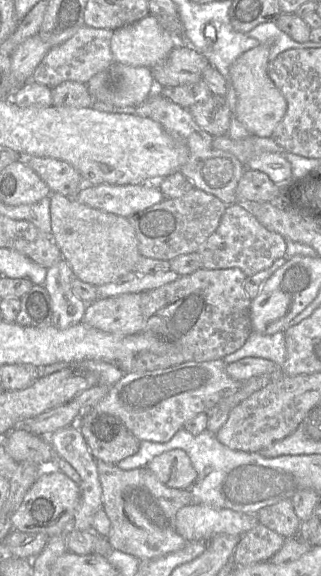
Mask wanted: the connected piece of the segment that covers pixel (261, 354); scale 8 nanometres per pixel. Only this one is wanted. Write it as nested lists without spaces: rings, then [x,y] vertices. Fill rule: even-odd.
[[[252,331],[240,349],[225,356],[222,360],[225,364],[231,364],[246,357],[268,359],[281,368],[286,360],[284,332],[264,335]]]

